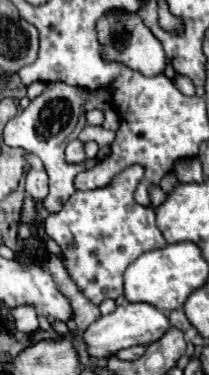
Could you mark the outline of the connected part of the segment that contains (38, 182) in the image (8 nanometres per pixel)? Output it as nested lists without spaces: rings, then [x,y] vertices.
[[[30,167],[26,173],[26,191],[36,199],[42,201],[48,195],[48,175],[44,169]]]

